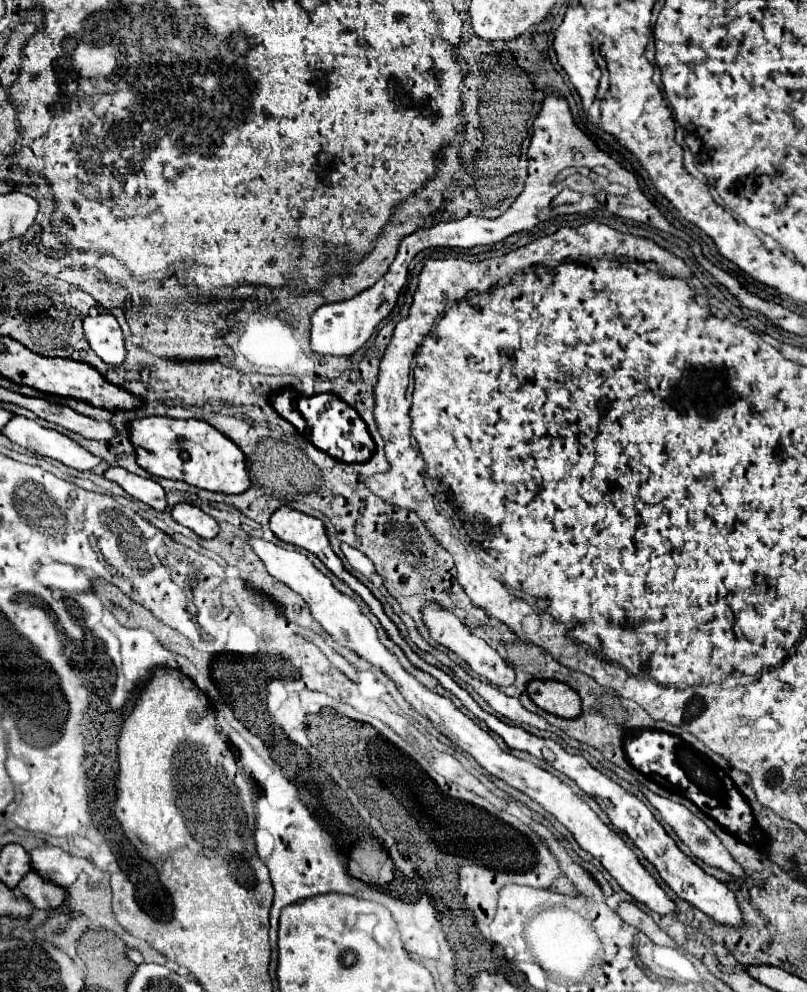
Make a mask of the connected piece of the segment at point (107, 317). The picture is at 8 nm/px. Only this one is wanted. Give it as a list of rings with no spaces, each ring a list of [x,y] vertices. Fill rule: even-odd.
[[[96,314],[84,318],[84,334],[90,348],[108,364],[122,366],[126,360],[124,332],[112,314]]]

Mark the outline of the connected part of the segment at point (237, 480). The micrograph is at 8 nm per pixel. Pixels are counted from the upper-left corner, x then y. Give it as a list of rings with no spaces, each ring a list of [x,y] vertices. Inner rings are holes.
[[[164,416],[138,418],[130,424],[130,436],[138,464],[152,476],[184,480],[186,484],[222,494],[242,494],[250,488],[248,464],[242,450],[202,420],[174,420]]]

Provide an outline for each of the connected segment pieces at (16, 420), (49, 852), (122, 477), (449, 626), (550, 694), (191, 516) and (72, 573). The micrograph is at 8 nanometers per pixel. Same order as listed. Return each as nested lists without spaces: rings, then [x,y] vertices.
[[[14,416],[6,428],[2,430],[12,442],[20,444],[22,448],[54,458],[62,462],[64,466],[76,468],[76,470],[92,470],[102,462],[102,458],[94,456],[86,448],[82,448],[76,440],[68,438],[66,434],[54,430],[54,428],[44,428],[36,420],[28,420],[24,416]]]
[[[40,846],[32,850],[32,870],[44,880],[68,888],[84,872],[84,860],[70,856],[56,846]]]
[[[108,468],[104,472],[104,478],[120,484],[130,496],[142,500],[144,504],[152,506],[158,512],[164,512],[166,506],[168,506],[164,488],[152,478],[142,478],[142,476],[132,474],[132,472],[124,470],[124,468]]]
[[[432,602],[432,604],[426,604],[426,606],[424,606],[422,618],[424,618],[424,622],[426,622],[428,630],[430,630],[430,636],[432,636],[440,646],[444,646],[444,648],[456,652],[476,674],[480,674],[482,678],[486,678],[492,686],[502,688],[502,686],[510,686],[510,684],[514,682],[514,670],[512,670],[512,666],[510,666],[492,646],[488,646],[484,640],[472,636],[470,630],[468,630],[452,612],[448,612],[448,610],[444,610],[444,608],[440,608],[438,604]]]
[[[530,680],[526,686],[526,692],[538,708],[542,708],[554,716],[576,718],[582,712],[578,694],[570,686],[566,686],[564,682]]]
[[[190,504],[174,506],[172,508],[172,518],[178,524],[182,524],[182,526],[190,528],[192,532],[196,532],[200,538],[214,538],[220,532],[220,526],[212,516],[204,514],[200,508],[190,506]]]
[[[50,564],[50,566],[42,566],[36,572],[36,580],[42,582],[44,586],[50,588],[64,588],[68,592],[82,592],[82,590],[90,590],[90,578],[80,572],[74,566],[68,564]]]

